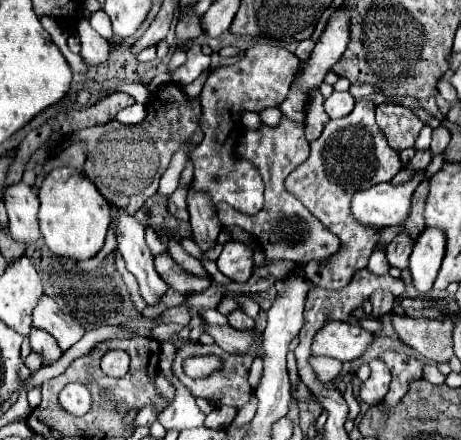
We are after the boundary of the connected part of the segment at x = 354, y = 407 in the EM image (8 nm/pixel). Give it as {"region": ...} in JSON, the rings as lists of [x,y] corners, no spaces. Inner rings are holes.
{"region":[[[349,382],[343,397],[349,405],[348,419],[355,419],[360,413],[360,404],[358,399],[353,394],[353,386]]]}

